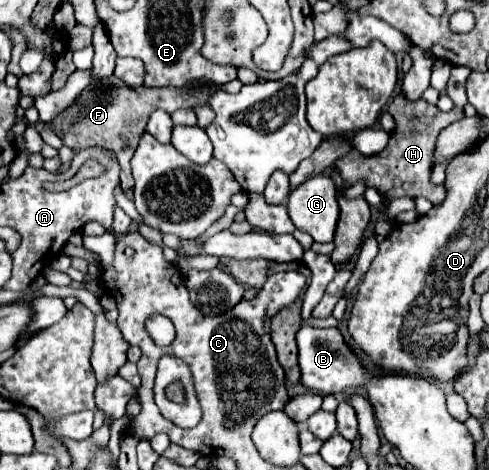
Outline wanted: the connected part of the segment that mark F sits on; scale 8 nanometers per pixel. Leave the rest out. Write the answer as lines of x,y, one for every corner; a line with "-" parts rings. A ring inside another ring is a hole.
110,77
110,89
108,89
108,81
104,81
104,85
86,87
86,91
66,111
62,111
50,123
50,127
54,133
60,133
60,139
64,141
64,145
72,149
82,149
82,147
92,147
92,145
102,145
102,147
112,149
120,163
120,181
126,183
126,189
128,189
134,185
134,177
130,173
130,159
138,147
142,133
146,131
146,123
152,111
162,107
166,113
174,113
176,109
206,105
210,93
212,89
208,87
202,87
198,91
188,91
180,87
178,89
176,87
128,89
126,85
120,85
116,77

